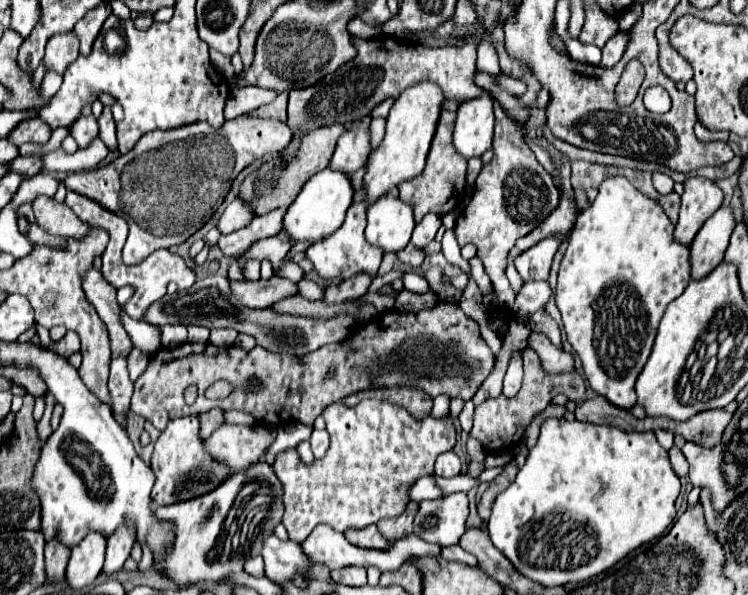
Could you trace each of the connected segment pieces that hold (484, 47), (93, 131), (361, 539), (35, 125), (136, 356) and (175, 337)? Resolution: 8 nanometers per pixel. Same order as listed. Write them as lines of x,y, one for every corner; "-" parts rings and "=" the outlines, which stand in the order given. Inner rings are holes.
495,26
487,28
487,38
485,38
487,44
481,44
481,46
479,46
477,68
479,68
479,70
487,70
489,74
495,74
495,76
497,76
497,70
501,70
501,68
499,68
497,50
495,50
495,46
493,46
493,42
491,42
491,34
489,34
493,28
495,28
=
79,116
77,122
73,124
73,132
71,136
77,140
79,148
87,148
97,136
99,136
99,124
97,118
91,116
=
369,526
367,530
349,530
345,538
359,546
359,548
375,548
375,550
389,550
389,542
379,534
377,526
=
31,118
27,122
21,122
9,136
9,142
15,146
21,146
25,142
35,142
35,144
45,144
51,138
51,128
41,120
41,118
=
133,348
129,354
129,374
131,374
133,382
145,372
147,364
149,364
149,354
139,350
139,348
=
183,324
179,326
163,326
161,328
161,344
163,348
175,348
187,342
187,328

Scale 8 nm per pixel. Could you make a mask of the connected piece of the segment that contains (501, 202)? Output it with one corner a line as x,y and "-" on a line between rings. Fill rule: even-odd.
495,102
495,114
497,114
497,130
493,138
495,156
481,170
475,182
475,194
455,224
455,234
459,246
465,246
469,242
477,246
477,256
483,262
487,276
491,278
499,306
511,310
515,294
507,282
507,276
503,274
503,266
507,266
507,254
519,238
527,236
535,226
539,226
537,218
539,222
543,222
551,214
551,210
555,210
555,204
559,204
561,194
559,190
555,190
551,176
539,166
539,162
535,162
535,154
531,154
529,146
523,142
521,132
511,122
511,118
507,118
499,110
497,102

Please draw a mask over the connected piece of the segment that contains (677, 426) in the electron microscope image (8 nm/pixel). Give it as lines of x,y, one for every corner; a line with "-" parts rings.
709,410
691,416
687,422
675,422
669,418
655,418
657,428
679,432
685,440
697,442
705,448
715,448
721,442
721,436
731,420
731,414
725,410

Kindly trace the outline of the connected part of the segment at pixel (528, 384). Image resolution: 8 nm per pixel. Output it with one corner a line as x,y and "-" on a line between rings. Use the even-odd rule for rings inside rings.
531,346
523,350
523,364
525,364
525,378
519,394
515,398
489,398
481,406
475,408
475,424
471,430
471,438
477,438
487,452
501,452
507,448
515,448
521,438
525,428
529,426
531,418
537,416
539,412
545,410
545,406
551,402
553,396
557,394
569,394
569,400
581,400
585,394
585,384
583,378
577,372
565,372
565,374
547,374
541,366
539,356

